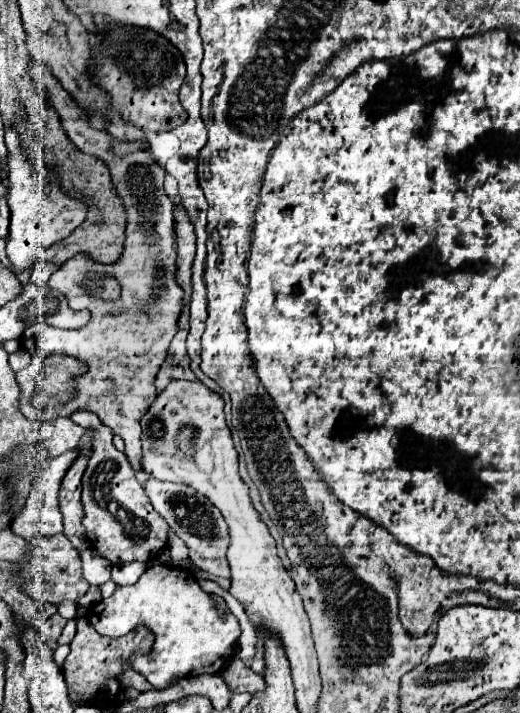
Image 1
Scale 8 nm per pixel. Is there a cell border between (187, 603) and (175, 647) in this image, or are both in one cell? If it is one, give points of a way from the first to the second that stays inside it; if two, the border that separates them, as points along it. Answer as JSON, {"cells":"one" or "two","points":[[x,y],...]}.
{"cells":"one","points":[[179,626],[176,649]]}

